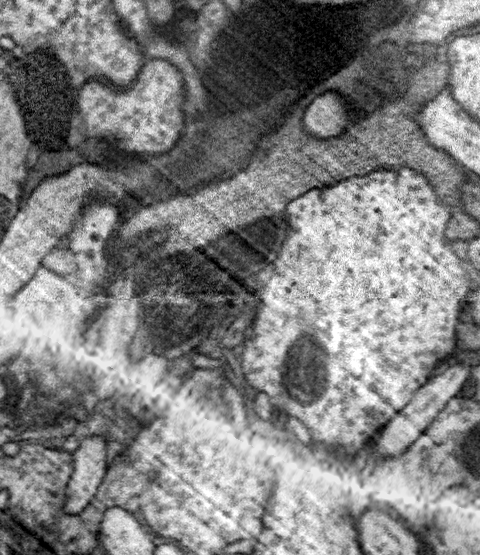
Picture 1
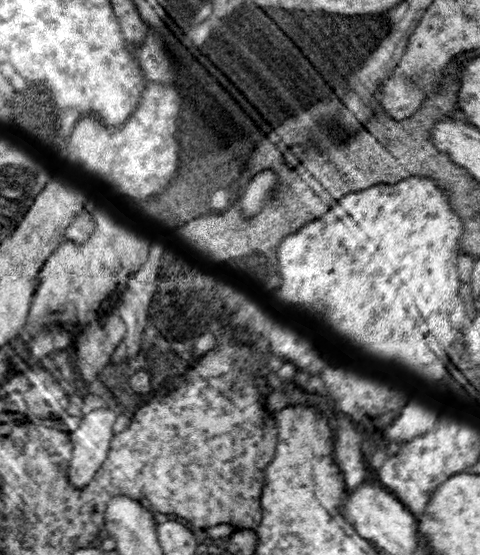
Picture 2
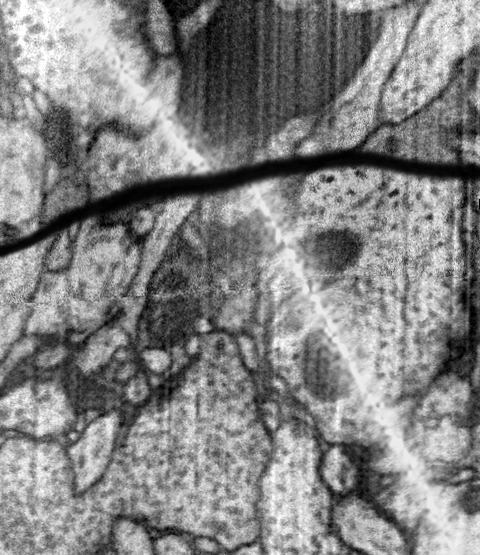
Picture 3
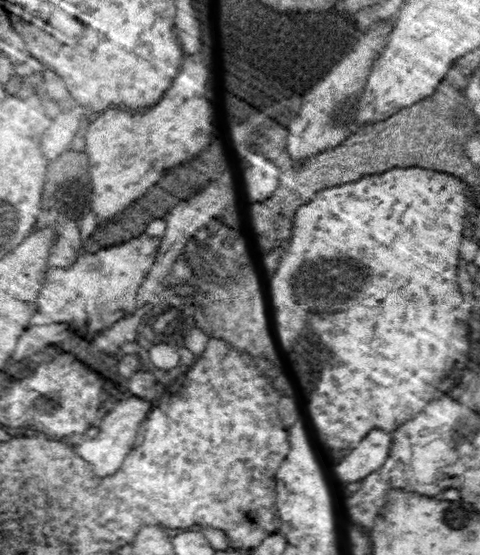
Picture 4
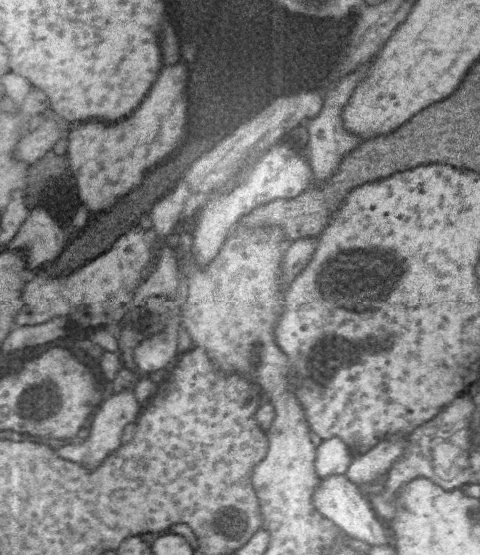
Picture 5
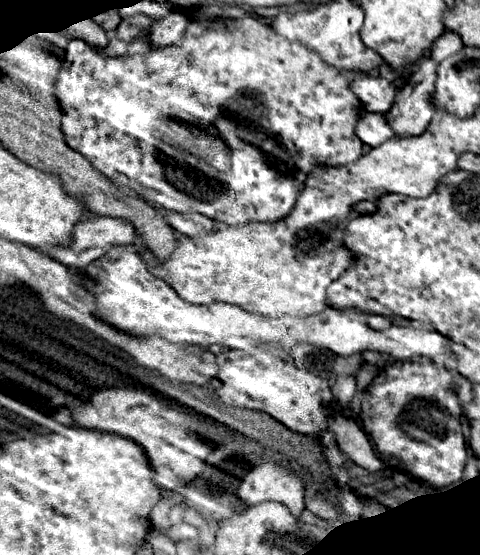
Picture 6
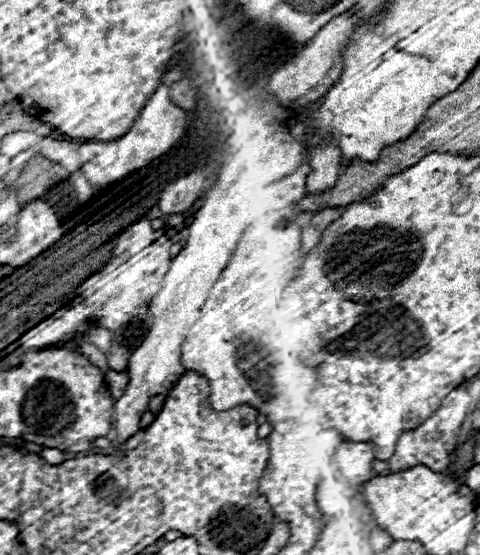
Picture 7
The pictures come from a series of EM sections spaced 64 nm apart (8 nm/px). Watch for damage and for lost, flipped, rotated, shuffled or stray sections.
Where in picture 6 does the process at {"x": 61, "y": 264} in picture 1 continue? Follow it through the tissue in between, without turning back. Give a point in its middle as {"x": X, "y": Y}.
{"x": 266, "y": 482}

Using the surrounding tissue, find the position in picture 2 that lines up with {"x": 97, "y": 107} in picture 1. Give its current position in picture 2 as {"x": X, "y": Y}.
{"x": 89, "y": 141}

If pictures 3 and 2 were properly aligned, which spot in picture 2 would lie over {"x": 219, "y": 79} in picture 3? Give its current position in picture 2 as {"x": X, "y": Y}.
{"x": 213, "y": 95}

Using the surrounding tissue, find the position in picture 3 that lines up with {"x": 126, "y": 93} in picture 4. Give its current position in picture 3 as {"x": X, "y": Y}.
{"x": 117, "y": 122}

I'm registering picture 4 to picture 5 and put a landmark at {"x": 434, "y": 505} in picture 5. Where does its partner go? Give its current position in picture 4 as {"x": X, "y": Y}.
{"x": 408, "y": 510}

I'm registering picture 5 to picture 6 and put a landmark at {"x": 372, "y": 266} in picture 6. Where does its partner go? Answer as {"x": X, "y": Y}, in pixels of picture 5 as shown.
{"x": 205, "y": 405}

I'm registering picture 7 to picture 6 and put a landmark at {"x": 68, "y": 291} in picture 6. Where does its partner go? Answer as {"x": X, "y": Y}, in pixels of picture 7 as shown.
{"x": 284, "y": 103}

